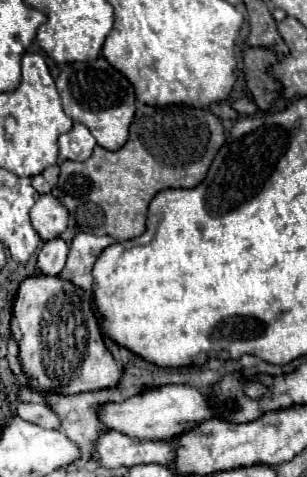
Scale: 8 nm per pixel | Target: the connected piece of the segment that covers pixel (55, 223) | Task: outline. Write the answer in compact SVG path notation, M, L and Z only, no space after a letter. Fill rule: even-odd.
M40 195L30 211L30 221L42 241L58 237L68 225L66 207L52 195Z

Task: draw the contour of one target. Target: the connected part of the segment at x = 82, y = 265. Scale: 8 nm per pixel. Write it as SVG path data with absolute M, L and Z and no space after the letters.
M78 233L70 245L68 261L60 277L76 283L84 291L90 291L94 287L94 277L92 277L92 267L96 259L102 255L106 247L116 243L114 237L98 237L90 233Z

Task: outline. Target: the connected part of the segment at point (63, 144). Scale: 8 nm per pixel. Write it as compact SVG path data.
M74 123L72 131L60 135L58 147L60 147L60 155L58 155L60 161L66 161L66 159L86 161L92 155L92 149L96 147L96 139L92 137L86 125Z

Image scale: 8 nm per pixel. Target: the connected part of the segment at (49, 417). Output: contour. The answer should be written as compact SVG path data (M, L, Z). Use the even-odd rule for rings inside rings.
M18 403L16 415L20 419L40 425L44 429L56 429L60 425L60 421L56 419L56 413L44 403Z

